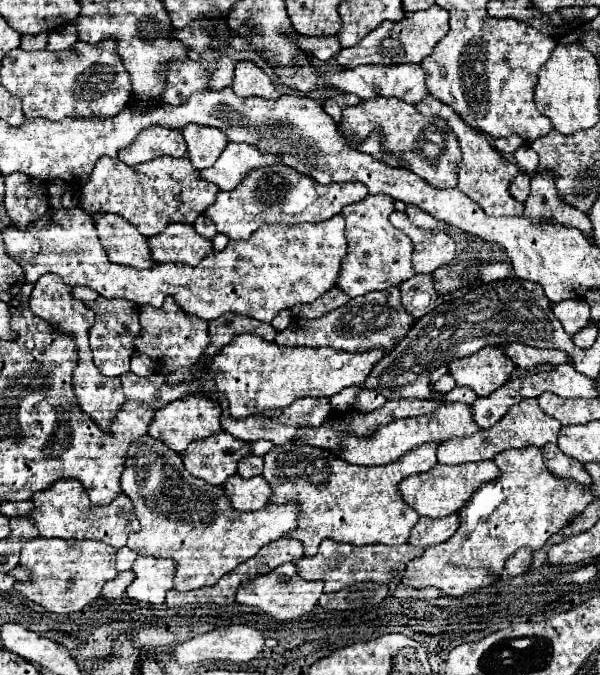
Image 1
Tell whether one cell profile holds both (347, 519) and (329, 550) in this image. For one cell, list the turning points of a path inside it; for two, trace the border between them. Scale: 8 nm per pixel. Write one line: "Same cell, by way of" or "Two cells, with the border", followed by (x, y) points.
Two cells, with the border (305, 555), (313, 556), (317, 554), (320, 544), (325, 539), (332, 539), (336, 542), (359, 547), (372, 544), (395, 546), (407, 543)

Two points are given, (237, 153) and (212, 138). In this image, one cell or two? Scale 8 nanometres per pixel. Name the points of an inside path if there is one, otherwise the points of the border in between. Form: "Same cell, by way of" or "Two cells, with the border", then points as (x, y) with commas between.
Two cells, with the border (202, 172), (205, 169), (211, 168), (216, 163), (216, 160), (218, 160), (220, 154), (222, 154), (224, 148), (226, 148), (229, 142)

